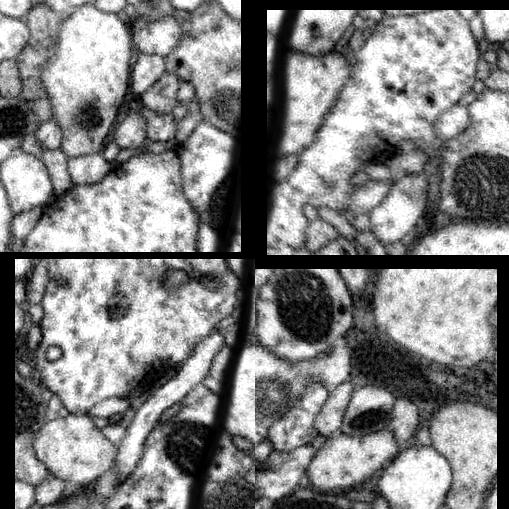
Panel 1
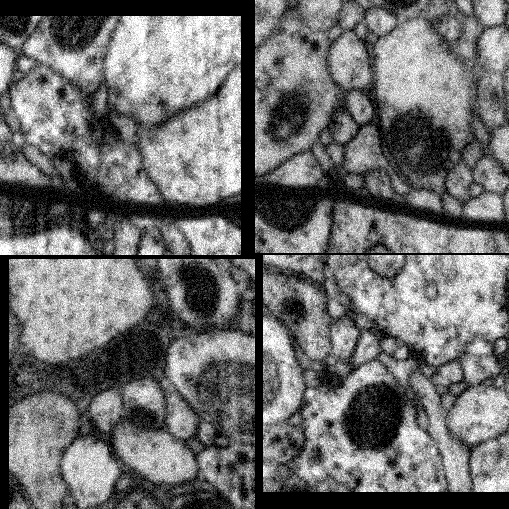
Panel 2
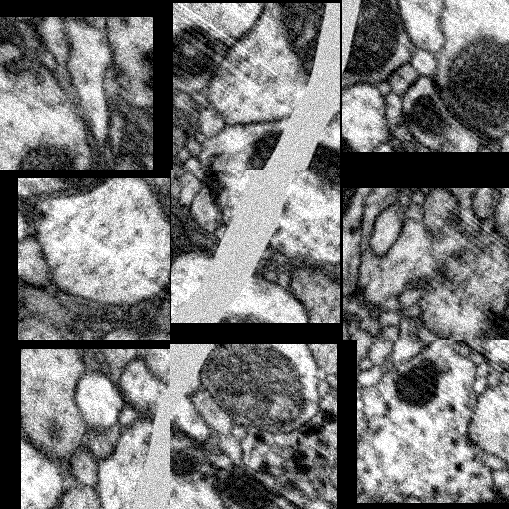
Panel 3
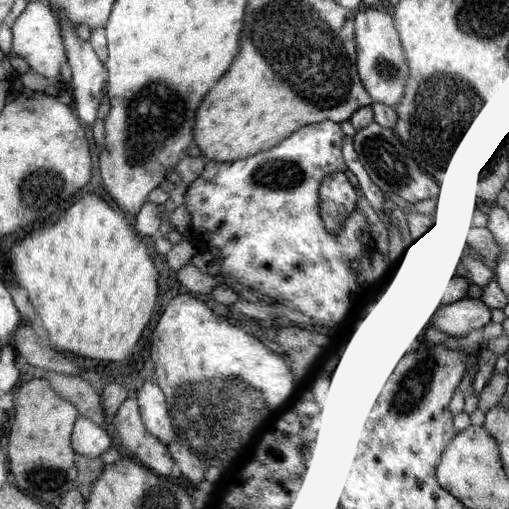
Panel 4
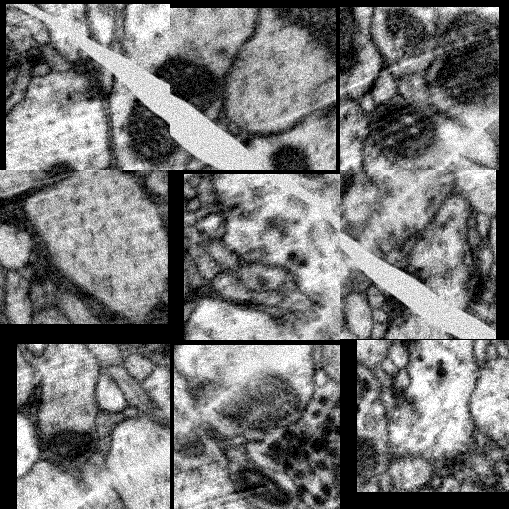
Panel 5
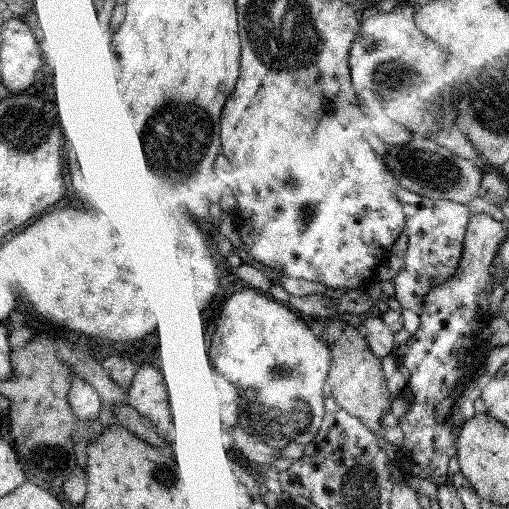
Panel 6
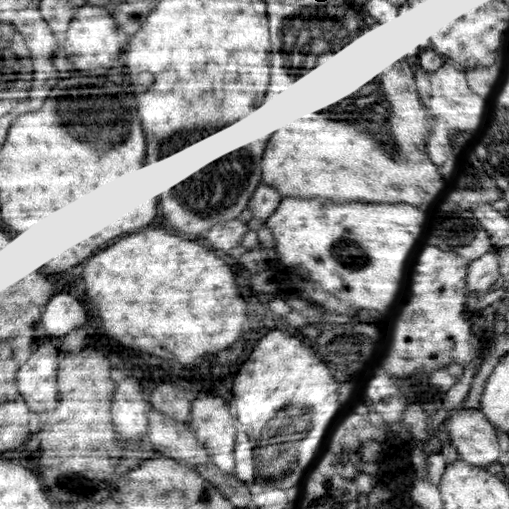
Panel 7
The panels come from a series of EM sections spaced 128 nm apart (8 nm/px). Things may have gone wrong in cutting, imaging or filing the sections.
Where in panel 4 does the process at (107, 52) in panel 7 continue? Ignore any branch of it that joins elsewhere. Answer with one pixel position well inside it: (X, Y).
(36, 37)

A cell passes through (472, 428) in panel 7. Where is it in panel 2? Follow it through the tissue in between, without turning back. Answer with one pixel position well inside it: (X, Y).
(496, 466)

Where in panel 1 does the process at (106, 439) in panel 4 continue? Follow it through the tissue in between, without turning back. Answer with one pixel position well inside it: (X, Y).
(415, 482)

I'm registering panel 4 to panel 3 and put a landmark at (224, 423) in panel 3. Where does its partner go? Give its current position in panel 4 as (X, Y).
(191, 466)

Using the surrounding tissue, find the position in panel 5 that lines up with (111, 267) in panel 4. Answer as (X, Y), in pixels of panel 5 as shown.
(116, 228)

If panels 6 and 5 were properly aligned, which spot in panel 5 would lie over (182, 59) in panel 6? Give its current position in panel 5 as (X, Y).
(179, 30)

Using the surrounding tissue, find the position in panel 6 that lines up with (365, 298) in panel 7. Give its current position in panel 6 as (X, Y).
(329, 249)

